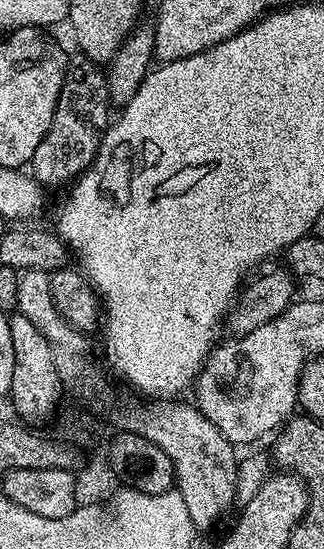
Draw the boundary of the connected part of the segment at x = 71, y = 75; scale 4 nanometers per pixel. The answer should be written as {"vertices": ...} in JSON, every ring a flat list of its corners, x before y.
{"vertices":[[88,60,82,63,82,66,68,67,59,92,55,116,51,120,51,128,47,136,43,136,39,148,35,148,31,174,45,188,61,186,64,182,69,184,81,177,84,170,95,160,101,135,111,121,109,85,105,79,105,70]]}

